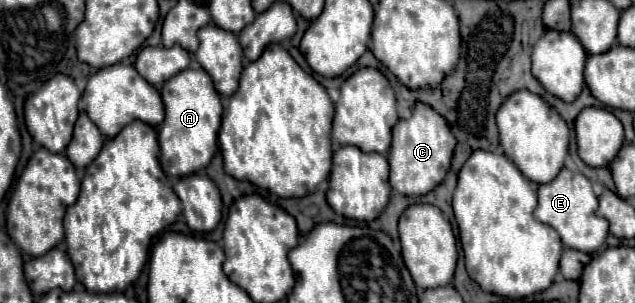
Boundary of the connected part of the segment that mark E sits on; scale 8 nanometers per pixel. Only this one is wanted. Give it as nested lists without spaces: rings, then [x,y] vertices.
[[[561,169],[559,177],[555,177],[555,181],[551,181],[547,185],[539,185],[539,205],[535,209],[535,217],[541,223],[551,225],[561,235],[561,241],[565,247],[577,249],[583,253],[595,253],[605,245],[605,239],[609,233],[607,221],[603,217],[595,215],[597,207],[599,207],[599,203],[593,193],[591,181],[581,173]]]

